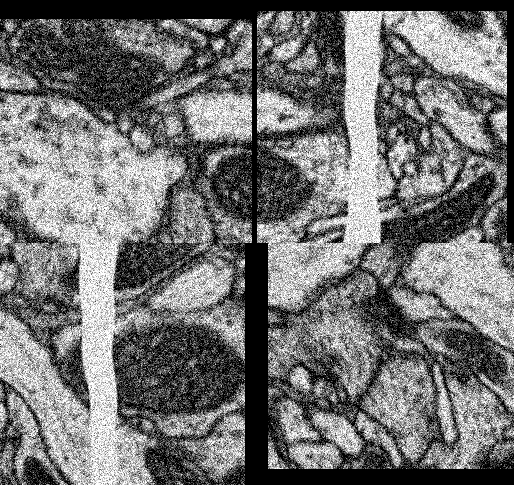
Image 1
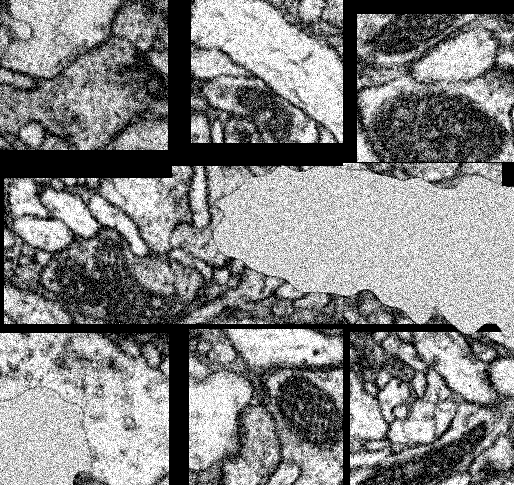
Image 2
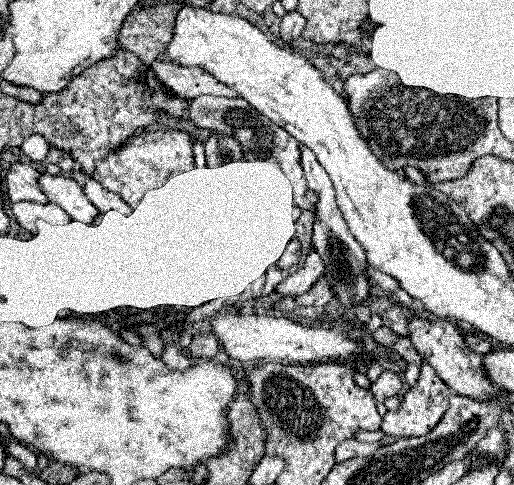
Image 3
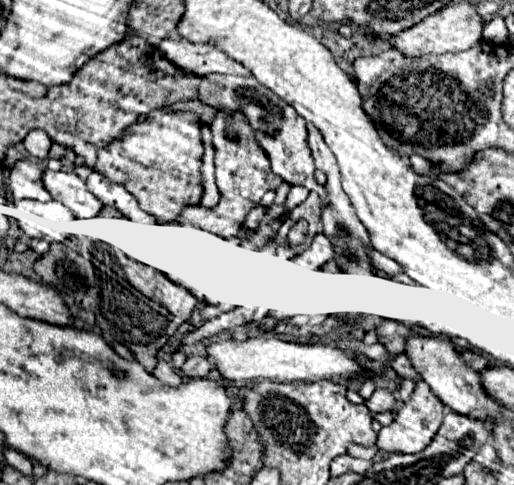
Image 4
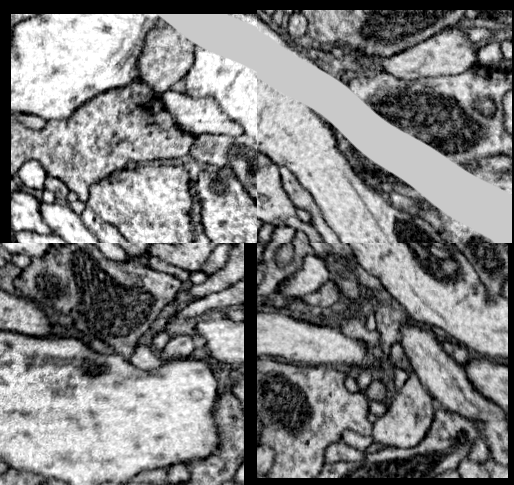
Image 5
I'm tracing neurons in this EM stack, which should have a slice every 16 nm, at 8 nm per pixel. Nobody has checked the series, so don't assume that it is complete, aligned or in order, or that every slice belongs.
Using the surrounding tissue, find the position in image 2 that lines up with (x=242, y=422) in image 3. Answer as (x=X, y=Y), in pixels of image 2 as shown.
(x=260, y=428)

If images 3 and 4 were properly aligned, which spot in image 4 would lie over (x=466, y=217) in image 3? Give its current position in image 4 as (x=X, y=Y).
(x=469, y=210)

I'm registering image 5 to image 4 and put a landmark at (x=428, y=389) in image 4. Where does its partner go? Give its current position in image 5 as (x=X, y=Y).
(x=417, y=380)

